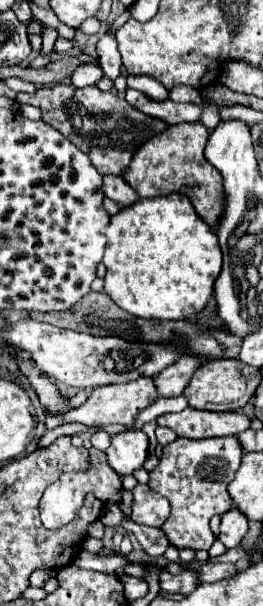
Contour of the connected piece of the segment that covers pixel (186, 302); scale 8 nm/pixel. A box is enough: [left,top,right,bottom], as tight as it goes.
[104,193,222,319]

